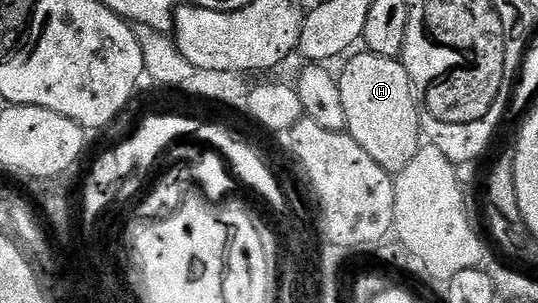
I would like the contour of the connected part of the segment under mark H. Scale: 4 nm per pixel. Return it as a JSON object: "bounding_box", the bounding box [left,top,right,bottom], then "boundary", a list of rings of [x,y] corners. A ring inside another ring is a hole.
{"bounding_box":[337,53,424,176],"boundary":[[[361,53],[350,56],[355,58],[347,57],[346,67],[337,75],[344,103],[345,133],[350,134],[352,140],[356,140],[356,144],[380,164],[380,168],[394,176],[412,164],[412,156],[416,156],[424,138],[422,121],[418,119],[418,103],[413,97],[406,98],[412,80],[398,58]]]}

